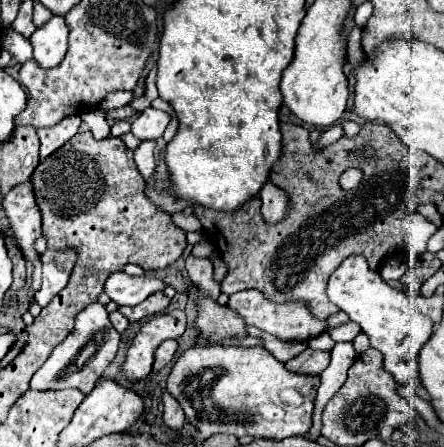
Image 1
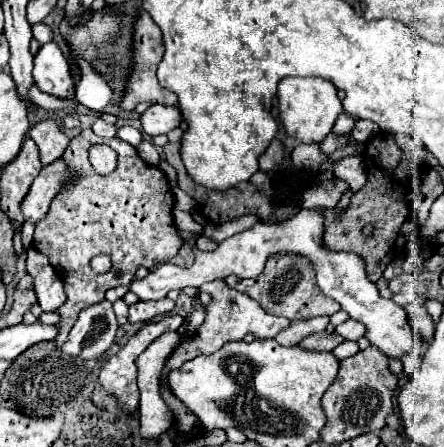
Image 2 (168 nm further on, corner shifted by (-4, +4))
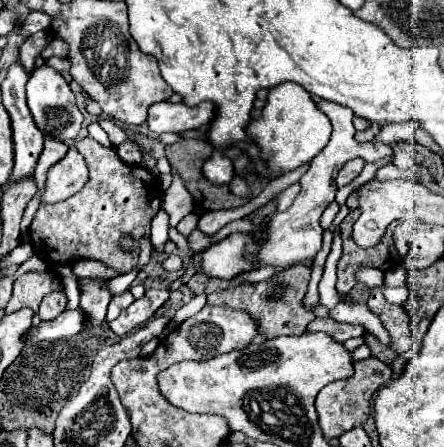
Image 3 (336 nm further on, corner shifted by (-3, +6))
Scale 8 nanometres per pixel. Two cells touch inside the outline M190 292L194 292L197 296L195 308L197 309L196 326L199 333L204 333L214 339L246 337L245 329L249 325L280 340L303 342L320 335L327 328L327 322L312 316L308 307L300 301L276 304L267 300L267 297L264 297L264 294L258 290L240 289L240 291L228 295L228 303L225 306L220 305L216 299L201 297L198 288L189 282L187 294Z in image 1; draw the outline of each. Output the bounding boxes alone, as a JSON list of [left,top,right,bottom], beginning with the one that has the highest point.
[[187,282,247,339],[226,289,327,341]]

